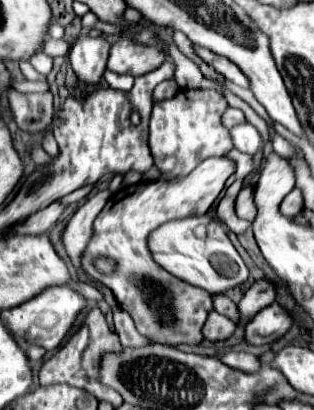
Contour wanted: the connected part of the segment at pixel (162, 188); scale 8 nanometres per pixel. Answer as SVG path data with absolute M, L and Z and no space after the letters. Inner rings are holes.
M211 157L199 163L191 175L175 181L139 181L113 195L103 211L95 217L95 235L81 255L83 269L99 283L109 287L123 311L131 315L141 335L163 345L197 345L203 341L201 327L213 309L213 299L207 291L187 285L181 279L161 269L147 249L147 235L159 225L191 215L205 215L225 187L225 181L235 173L235 161L229 157ZM95 257L113 257L117 271L103 275L93 267Z

